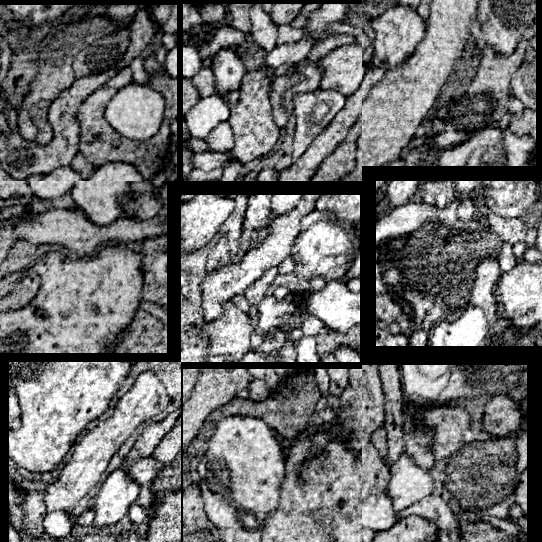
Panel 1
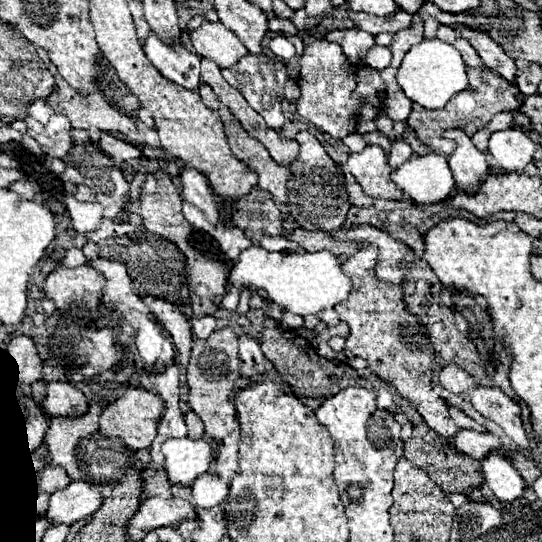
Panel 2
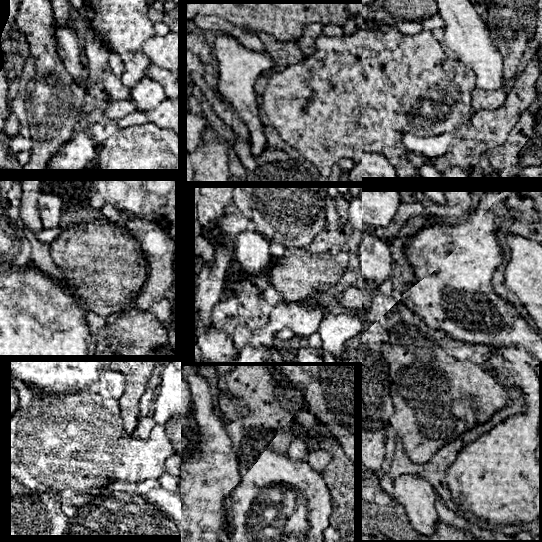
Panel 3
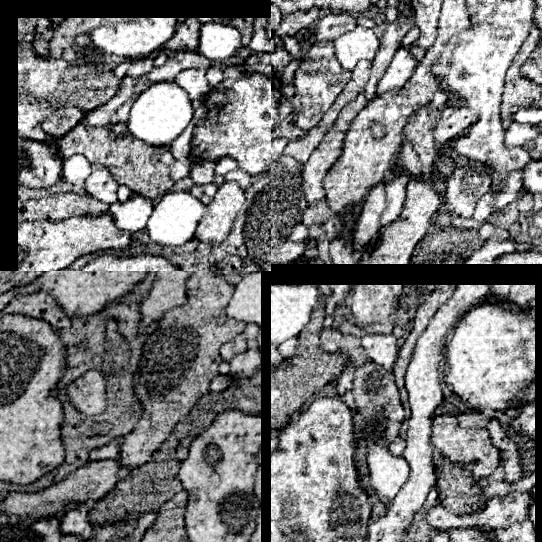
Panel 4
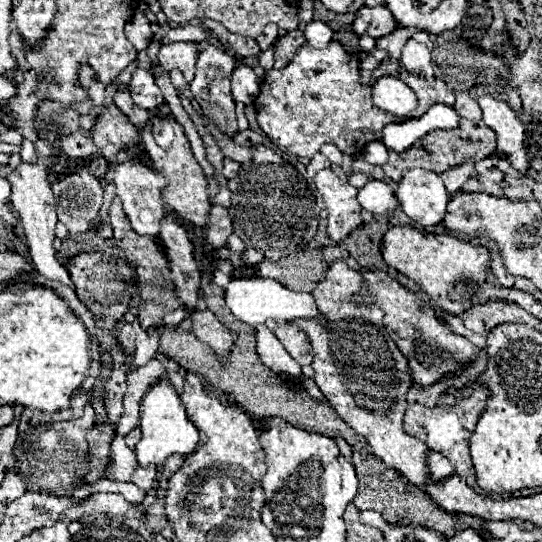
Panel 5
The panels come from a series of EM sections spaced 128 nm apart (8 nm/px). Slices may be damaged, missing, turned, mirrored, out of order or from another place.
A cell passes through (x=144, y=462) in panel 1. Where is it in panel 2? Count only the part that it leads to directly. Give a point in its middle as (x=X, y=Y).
(x=474, y=444)

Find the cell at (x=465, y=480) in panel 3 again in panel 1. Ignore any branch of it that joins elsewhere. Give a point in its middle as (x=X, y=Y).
(x=65, y=368)

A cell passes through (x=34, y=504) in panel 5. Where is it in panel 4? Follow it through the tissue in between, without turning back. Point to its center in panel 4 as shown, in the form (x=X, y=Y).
(x=523, y=537)

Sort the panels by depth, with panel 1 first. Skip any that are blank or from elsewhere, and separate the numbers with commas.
1, 2, 4, 5, 3

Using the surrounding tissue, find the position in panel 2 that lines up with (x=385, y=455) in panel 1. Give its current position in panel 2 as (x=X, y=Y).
(x=197, y=434)

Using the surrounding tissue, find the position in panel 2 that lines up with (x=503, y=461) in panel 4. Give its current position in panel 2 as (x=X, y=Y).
(x=87, y=449)

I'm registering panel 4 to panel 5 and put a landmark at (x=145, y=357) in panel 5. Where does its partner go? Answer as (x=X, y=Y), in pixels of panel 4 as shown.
(x=389, y=370)

